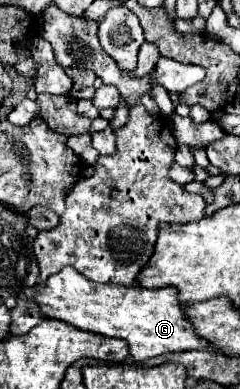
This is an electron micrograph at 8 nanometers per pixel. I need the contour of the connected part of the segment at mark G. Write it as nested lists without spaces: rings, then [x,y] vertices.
[[[63,267],[47,279],[45,287],[35,285],[19,295],[35,299],[45,317],[63,319],[65,323],[85,331],[125,339],[129,343],[131,357],[139,363],[173,351],[211,351],[211,343],[195,331],[193,323],[185,315],[185,307],[179,301],[179,291],[175,287],[145,289],[137,285],[123,287],[113,283],[95,283],[75,271],[75,267]]]

